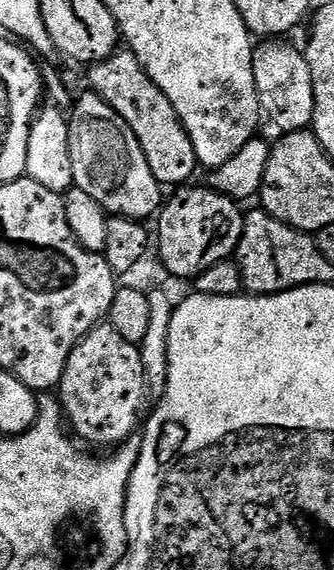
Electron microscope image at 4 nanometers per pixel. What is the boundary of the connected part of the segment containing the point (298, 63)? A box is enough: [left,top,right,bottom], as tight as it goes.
[252,38,314,134]

